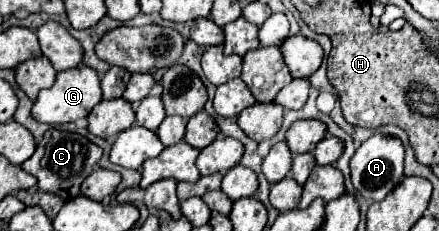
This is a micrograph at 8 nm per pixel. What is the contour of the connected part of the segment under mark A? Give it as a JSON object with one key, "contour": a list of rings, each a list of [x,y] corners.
{"contour":[[[374,134],[366,142],[362,142],[356,150],[356,154],[350,160],[350,174],[352,174],[352,184],[358,190],[360,196],[364,196],[368,202],[382,200],[388,192],[398,186],[404,178],[404,146],[398,138],[392,136],[382,136]]]}

